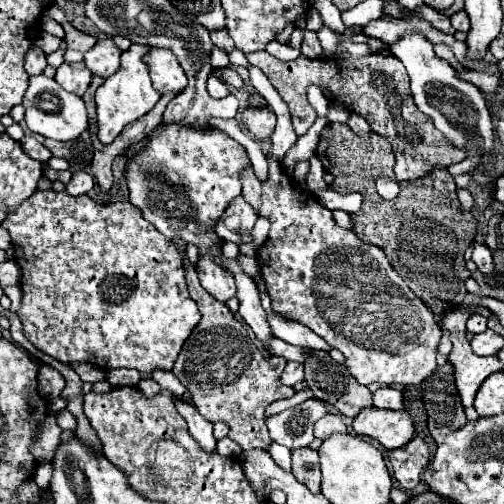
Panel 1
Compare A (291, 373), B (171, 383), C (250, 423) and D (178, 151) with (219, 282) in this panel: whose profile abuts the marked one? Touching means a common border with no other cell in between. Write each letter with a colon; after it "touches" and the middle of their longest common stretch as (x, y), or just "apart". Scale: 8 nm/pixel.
A: apart
B: apart
C: touches (206, 289)
D: touches (225, 269)

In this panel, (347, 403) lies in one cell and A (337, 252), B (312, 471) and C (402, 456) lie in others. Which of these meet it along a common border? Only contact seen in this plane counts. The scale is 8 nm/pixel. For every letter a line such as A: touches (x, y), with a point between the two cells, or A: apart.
A: touches (354, 376)
B: apart
C: apart

